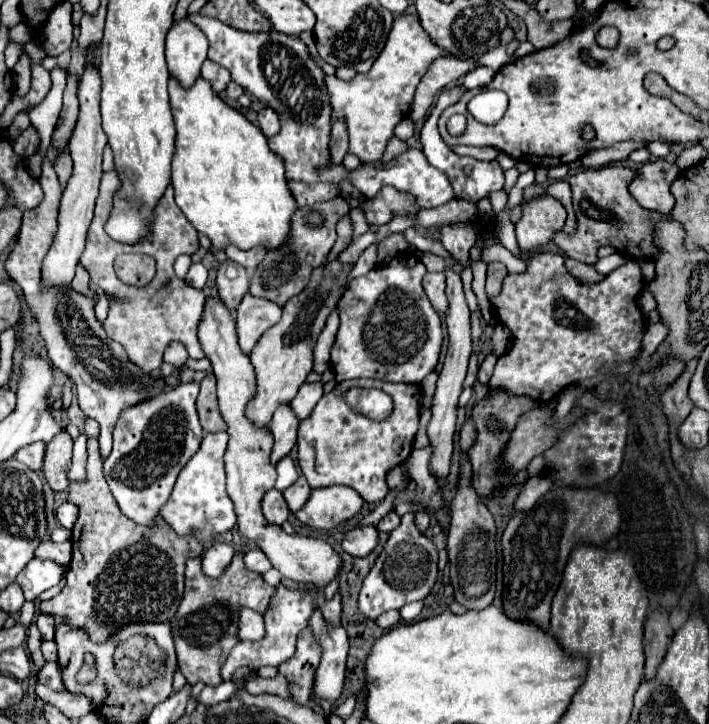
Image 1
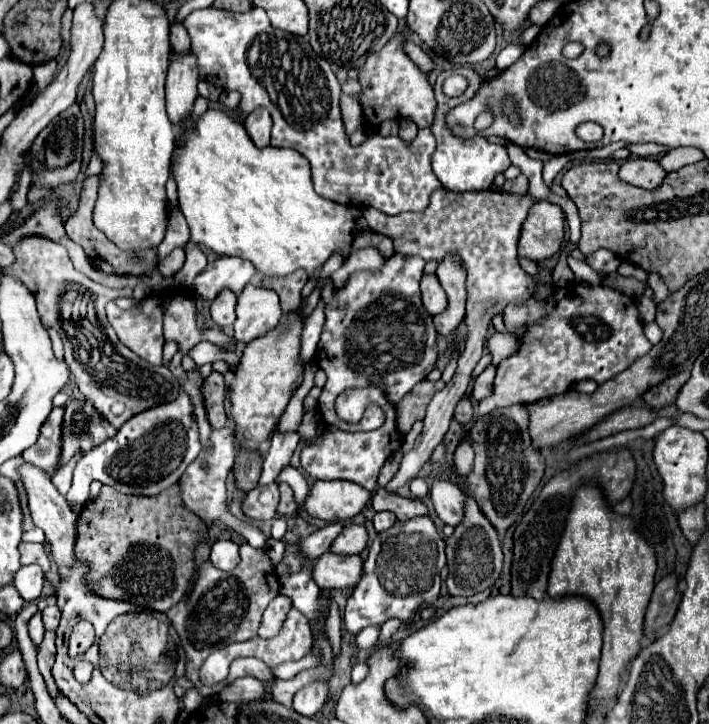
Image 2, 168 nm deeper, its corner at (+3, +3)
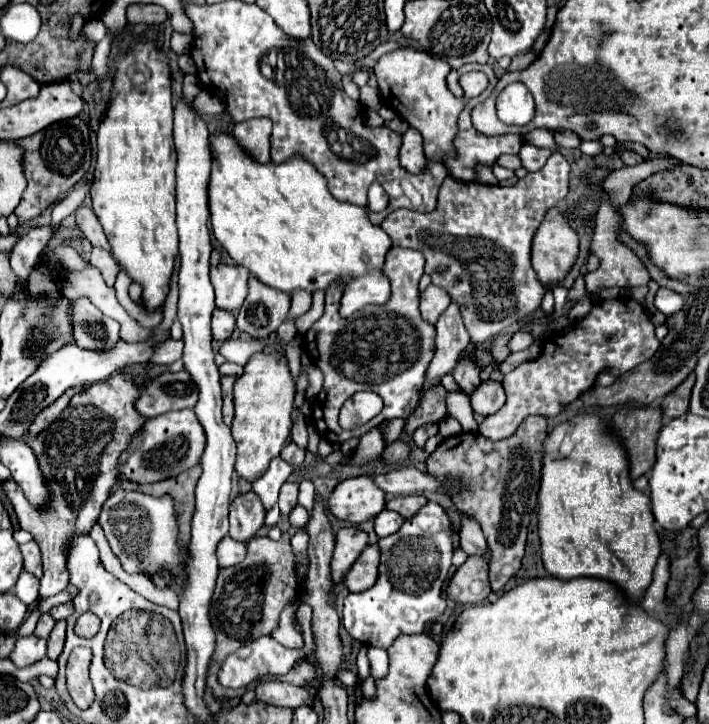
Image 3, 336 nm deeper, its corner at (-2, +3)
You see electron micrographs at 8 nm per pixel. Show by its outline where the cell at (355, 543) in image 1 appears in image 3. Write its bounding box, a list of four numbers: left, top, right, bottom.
[332,527,368,583]

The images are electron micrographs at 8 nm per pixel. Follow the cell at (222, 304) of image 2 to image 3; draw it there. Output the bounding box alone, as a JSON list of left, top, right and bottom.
[212,309,236,339]

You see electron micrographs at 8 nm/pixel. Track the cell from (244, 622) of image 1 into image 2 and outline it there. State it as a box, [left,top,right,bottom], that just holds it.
[259,595,293,639]

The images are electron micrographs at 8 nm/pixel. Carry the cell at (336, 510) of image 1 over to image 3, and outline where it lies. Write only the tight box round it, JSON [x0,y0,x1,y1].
[326,475,384,525]

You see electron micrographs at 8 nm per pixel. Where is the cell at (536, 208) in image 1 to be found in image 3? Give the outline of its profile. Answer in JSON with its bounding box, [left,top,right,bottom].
[532,207,578,285]

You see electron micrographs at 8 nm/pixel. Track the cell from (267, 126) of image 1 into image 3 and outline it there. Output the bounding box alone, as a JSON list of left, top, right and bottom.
[234,117,272,163]

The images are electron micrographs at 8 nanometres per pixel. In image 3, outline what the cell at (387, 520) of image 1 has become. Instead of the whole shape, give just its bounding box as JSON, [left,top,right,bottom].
[374,511,404,537]

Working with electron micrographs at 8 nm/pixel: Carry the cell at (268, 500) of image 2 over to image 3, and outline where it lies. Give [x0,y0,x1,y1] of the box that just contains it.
[230,491,266,541]

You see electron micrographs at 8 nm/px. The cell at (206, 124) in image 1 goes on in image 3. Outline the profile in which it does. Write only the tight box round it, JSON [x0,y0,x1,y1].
[208,131,392,317]

